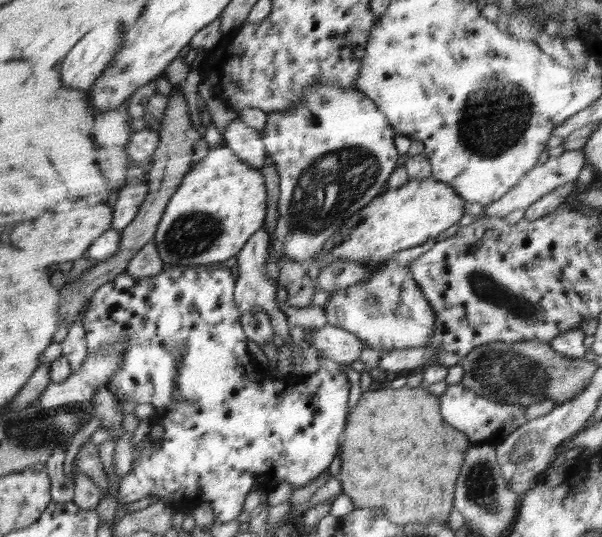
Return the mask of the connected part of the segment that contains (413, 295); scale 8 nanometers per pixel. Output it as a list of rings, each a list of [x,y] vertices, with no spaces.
[[[436,237],[427,239],[422,245],[402,249],[394,257],[378,262],[360,262],[362,267],[372,267],[374,272],[352,287],[333,291],[323,311],[328,324],[353,333],[364,343],[364,348],[381,353],[389,350],[426,346],[434,330],[434,313],[418,282],[412,278],[408,265],[420,255],[430,251],[437,242]]]

